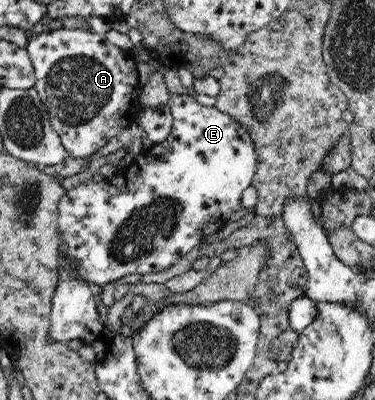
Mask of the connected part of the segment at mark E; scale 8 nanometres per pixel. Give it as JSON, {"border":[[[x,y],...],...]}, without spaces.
{"border":[[[170,95],[167,106],[172,113],[173,123],[171,133],[161,143],[154,144],[148,156],[145,157],[143,151],[139,151],[133,156],[131,162],[126,167],[117,167],[111,177],[105,178],[100,182],[87,180],[66,192],[60,199],[57,207],[58,224],[60,232],[60,253],[68,255],[72,259],[76,259],[76,273],[85,281],[96,283],[104,286],[107,283],[115,282],[127,275],[145,275],[146,273],[159,273],[165,271],[175,265],[181,257],[189,253],[193,247],[197,247],[199,243],[203,243],[205,237],[217,233],[223,225],[229,222],[231,215],[237,213],[242,208],[242,193],[247,187],[252,185],[253,175],[257,170],[257,155],[253,141],[249,138],[247,130],[233,120],[229,115],[217,110],[215,107],[204,107],[195,101],[194,96],[189,95]]]}

